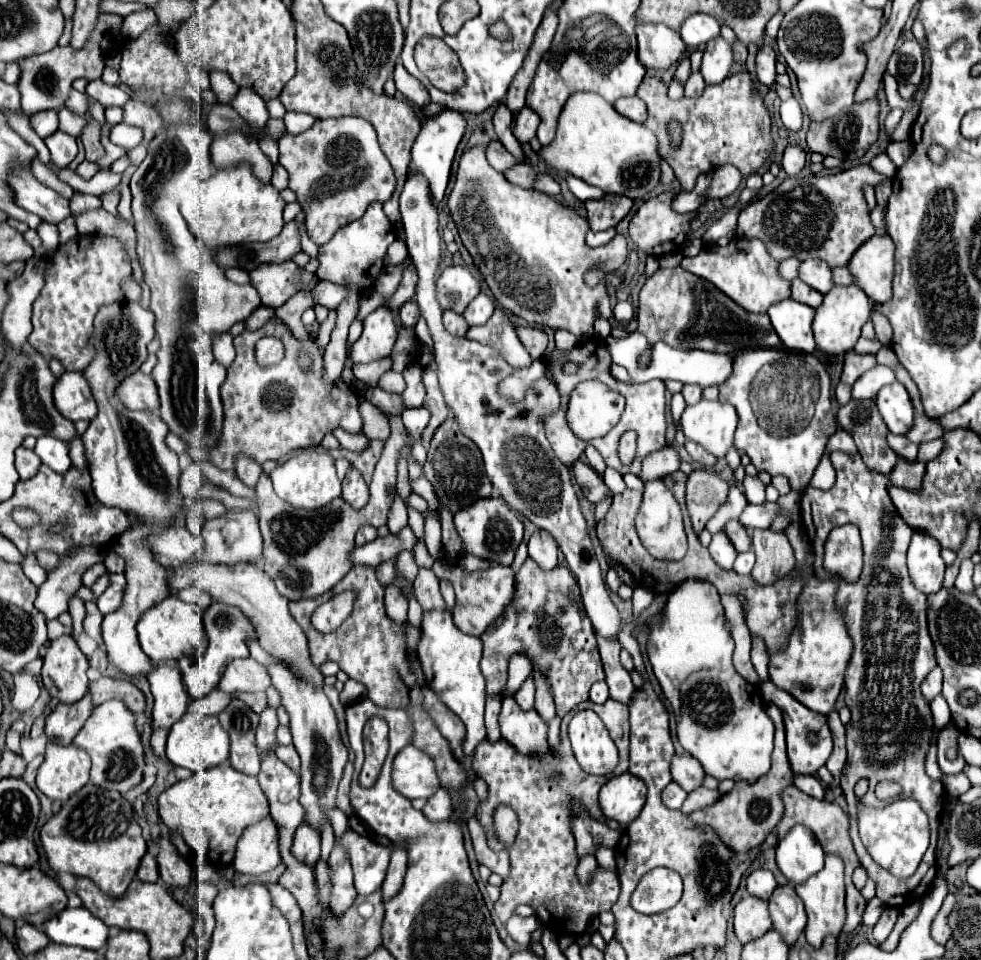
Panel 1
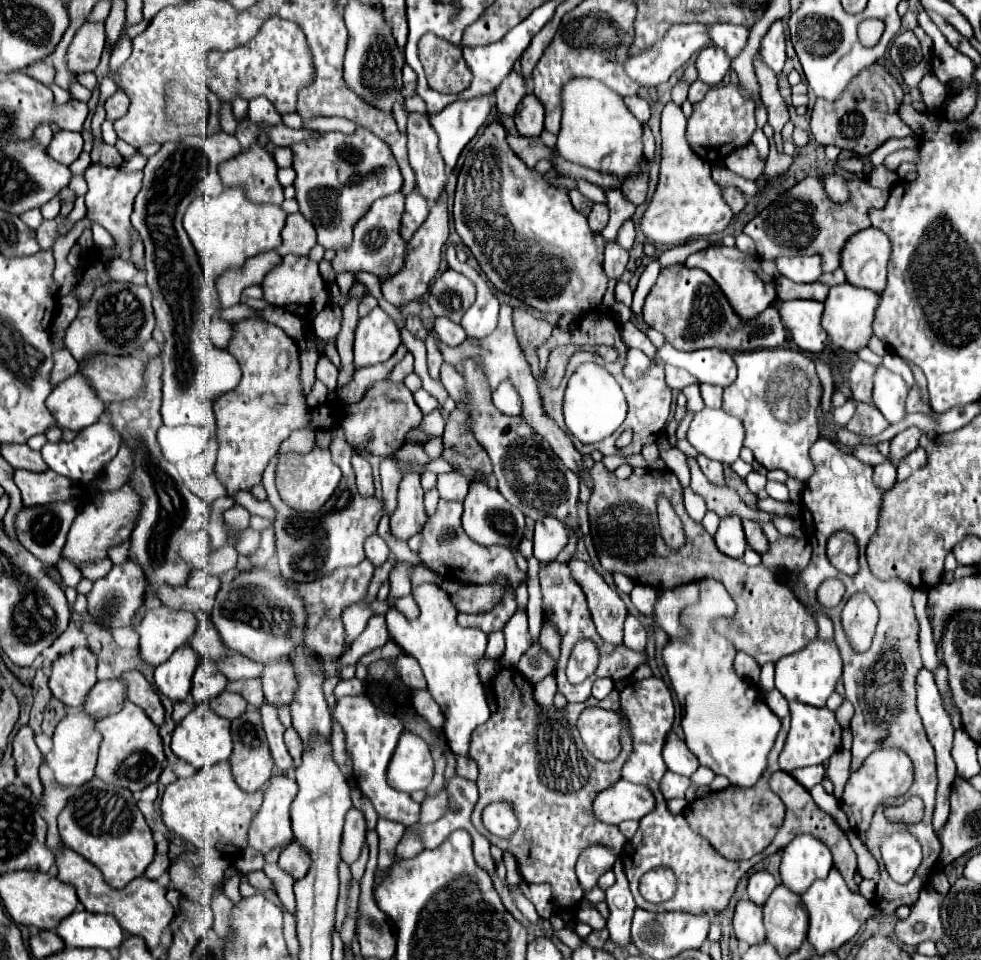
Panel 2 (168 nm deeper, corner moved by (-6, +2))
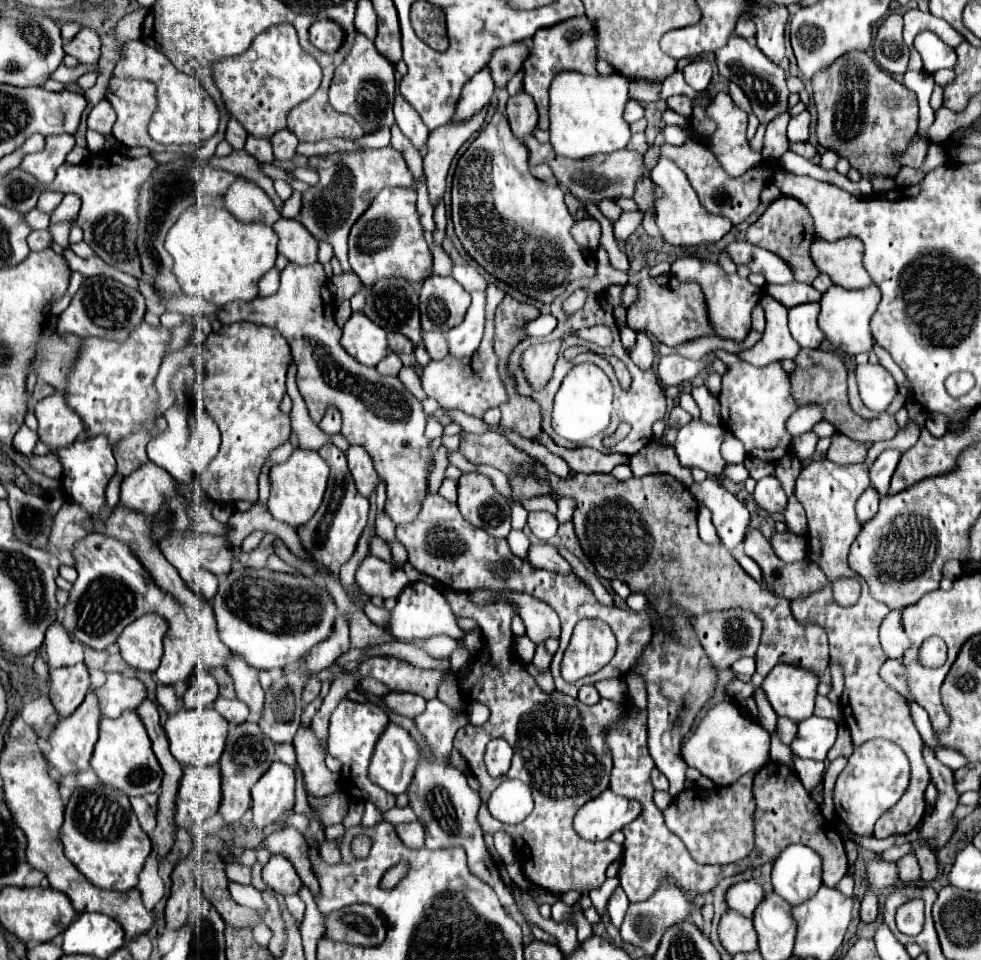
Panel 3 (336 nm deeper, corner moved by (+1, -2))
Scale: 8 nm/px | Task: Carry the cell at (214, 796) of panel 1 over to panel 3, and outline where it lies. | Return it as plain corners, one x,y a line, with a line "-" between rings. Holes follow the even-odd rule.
185,766
175,798
175,824
193,828
217,814
221,806
221,770
219,766

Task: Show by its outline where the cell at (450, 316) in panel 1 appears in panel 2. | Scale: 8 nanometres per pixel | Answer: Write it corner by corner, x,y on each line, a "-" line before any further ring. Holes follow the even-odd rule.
436,318
434,330
436,330
440,342
444,342
446,346
458,346
458,344
462,344
466,340
464,328
460,324
454,324
448,318

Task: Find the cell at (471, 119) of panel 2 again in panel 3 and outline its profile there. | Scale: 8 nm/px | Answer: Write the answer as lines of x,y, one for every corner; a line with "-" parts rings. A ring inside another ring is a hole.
481,70
479,74
475,74
465,86
463,86
463,92
461,92
461,98
457,102
457,110
451,118
451,122
463,122
463,120
469,120
473,118
475,114
479,114
483,108
489,106
489,100
493,96
493,80
491,80
491,74
489,70

